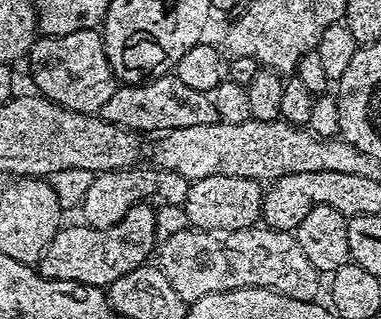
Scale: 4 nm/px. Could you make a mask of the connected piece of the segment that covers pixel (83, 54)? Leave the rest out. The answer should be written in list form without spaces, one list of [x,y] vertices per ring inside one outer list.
[[[79,29],[70,31],[70,35],[57,37],[37,36],[26,54],[27,61],[28,69],[32,72],[32,81],[40,88],[37,90],[48,100],[67,109],[73,109],[76,113],[99,114],[102,103],[106,103],[106,99],[110,99],[110,95],[114,95],[114,91],[118,88],[118,82],[112,76],[112,68],[106,59],[103,36],[96,29]]]

